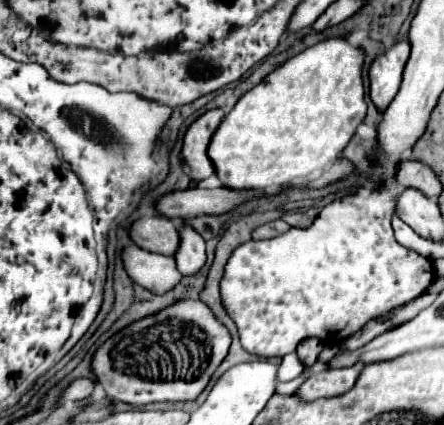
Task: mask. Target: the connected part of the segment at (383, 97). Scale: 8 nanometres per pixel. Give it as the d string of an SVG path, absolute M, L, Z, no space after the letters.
M397 41L393 47L377 55L369 67L371 101L381 113L389 107L401 87L403 67L409 59L409 49L411 47L407 41Z

